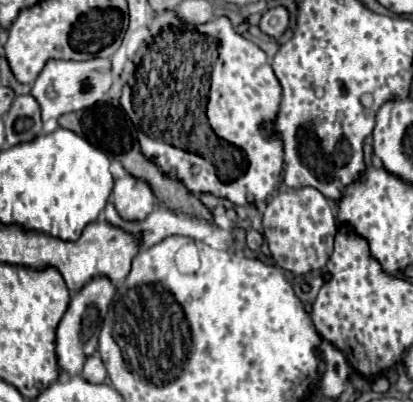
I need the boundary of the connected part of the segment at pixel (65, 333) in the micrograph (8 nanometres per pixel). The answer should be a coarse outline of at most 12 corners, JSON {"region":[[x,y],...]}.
{"region":[[94,277],[56,329],[58,365],[78,375],[116,287]]}

